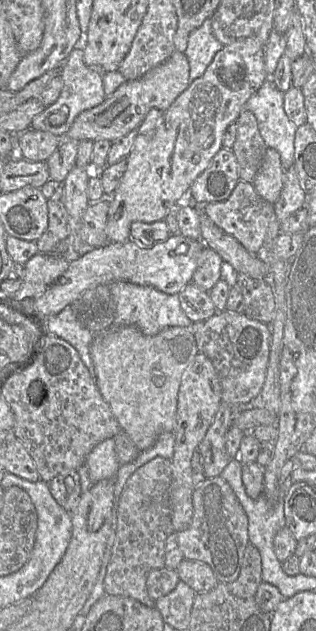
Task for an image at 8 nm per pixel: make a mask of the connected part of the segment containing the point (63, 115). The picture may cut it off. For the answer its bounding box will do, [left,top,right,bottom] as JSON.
[30,47,106,137]

